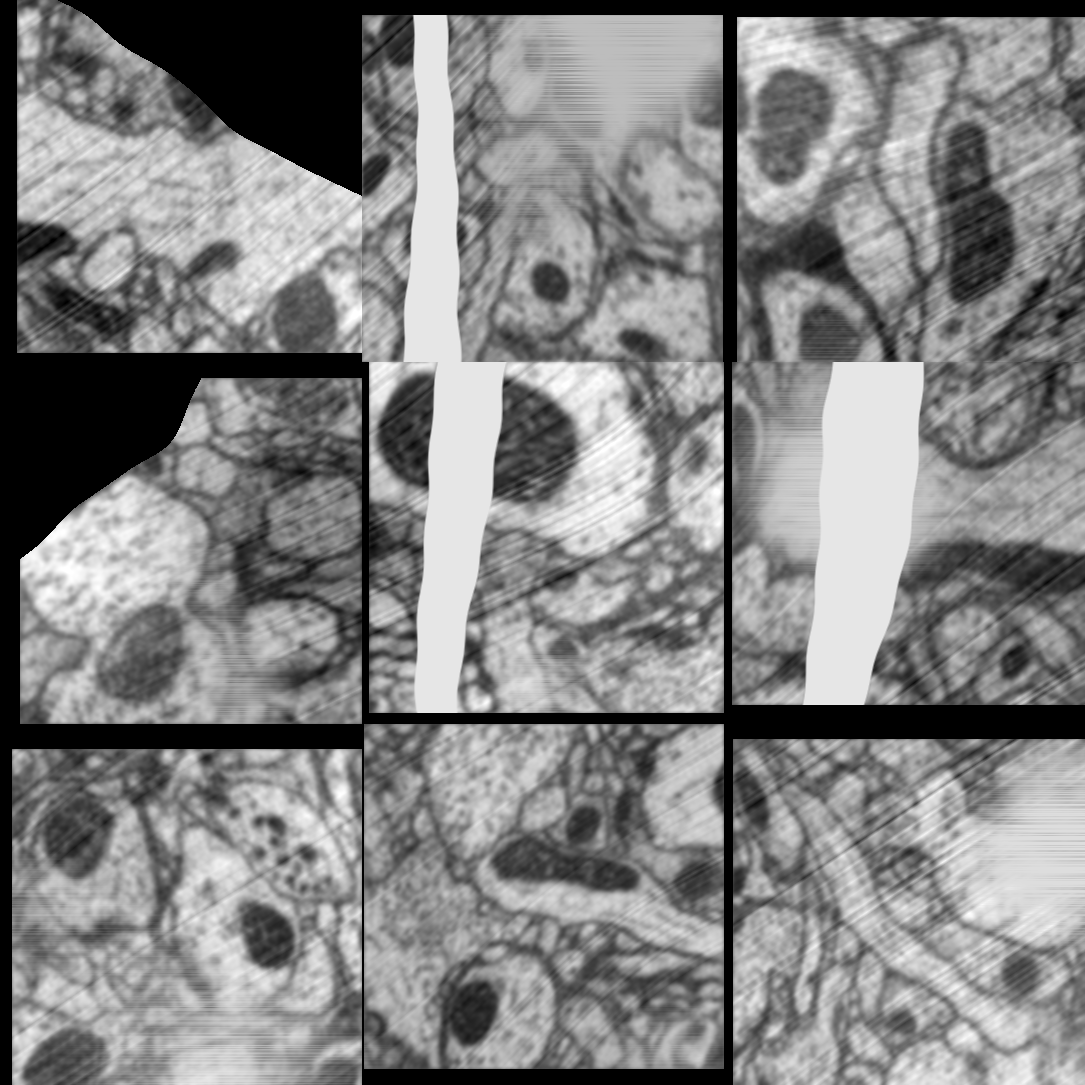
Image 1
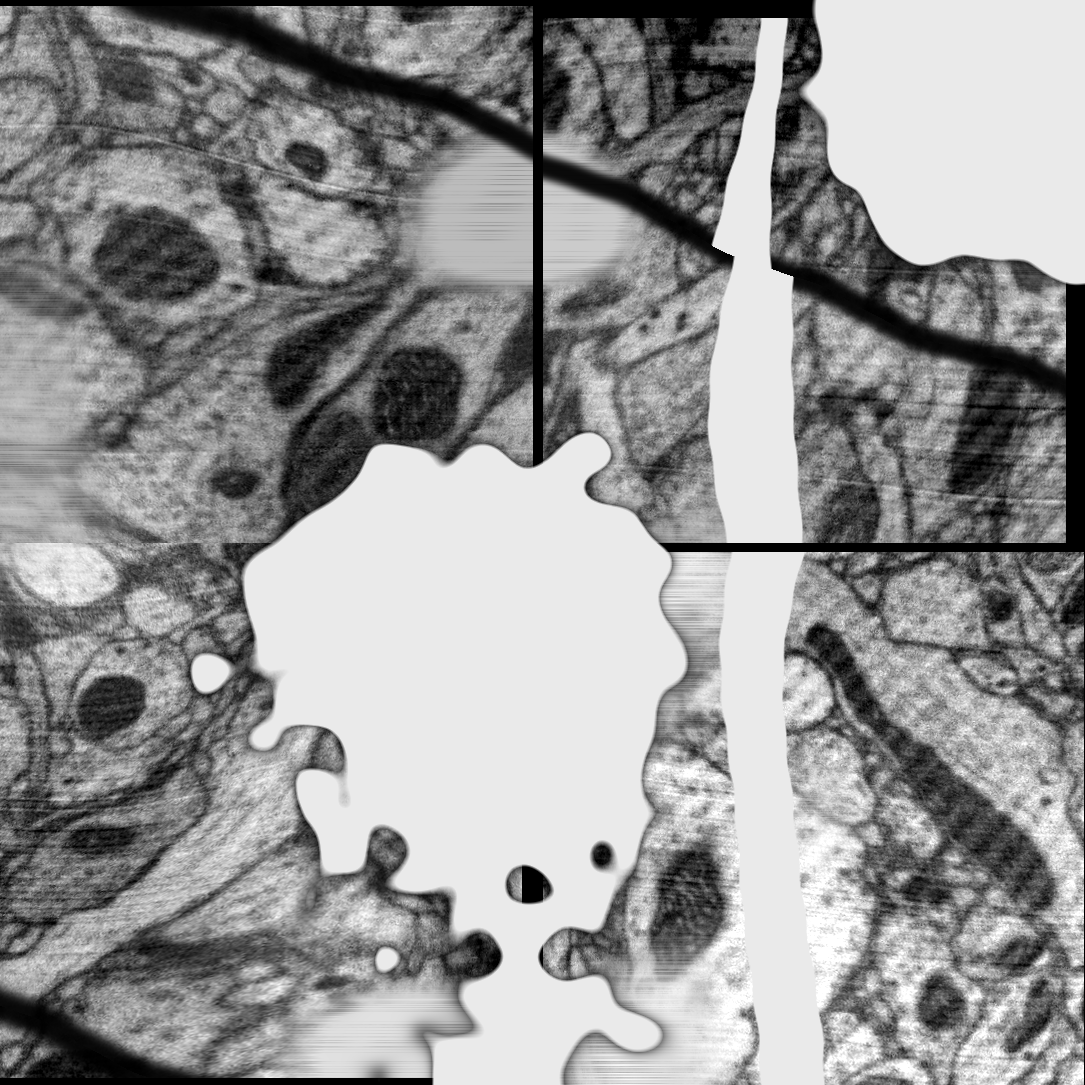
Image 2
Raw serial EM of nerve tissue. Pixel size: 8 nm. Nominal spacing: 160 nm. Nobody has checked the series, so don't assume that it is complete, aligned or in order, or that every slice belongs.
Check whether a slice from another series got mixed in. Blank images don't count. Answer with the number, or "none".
none

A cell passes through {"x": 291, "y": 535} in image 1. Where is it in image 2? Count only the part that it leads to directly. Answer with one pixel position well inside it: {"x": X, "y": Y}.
{"x": 924, "y": 602}

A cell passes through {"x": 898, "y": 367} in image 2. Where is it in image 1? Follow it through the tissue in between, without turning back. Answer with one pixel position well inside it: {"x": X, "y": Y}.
{"x": 1008, "y": 48}

